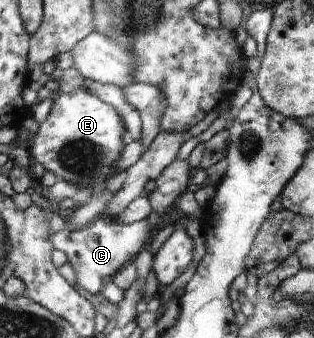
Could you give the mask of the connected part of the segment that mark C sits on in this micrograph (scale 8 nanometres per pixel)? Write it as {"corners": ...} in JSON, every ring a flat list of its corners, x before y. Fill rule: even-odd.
{"corners":[[99,217,81,229,67,229,50,235,50,242,55,250,61,250,68,257,76,275,76,283,91,295,97,295,102,285,127,264,151,242,151,236,156,229,147,227,147,220,123,224,121,221,113,223]]}

